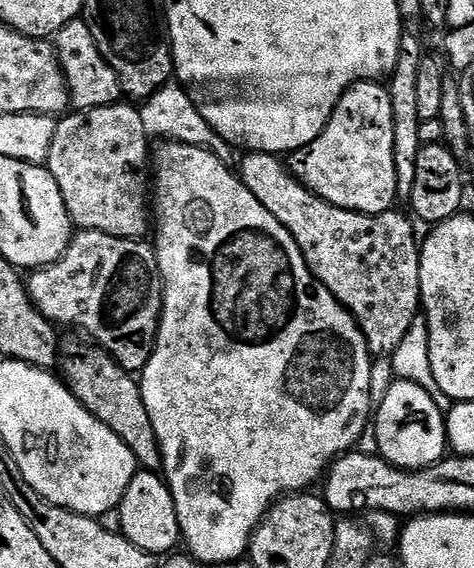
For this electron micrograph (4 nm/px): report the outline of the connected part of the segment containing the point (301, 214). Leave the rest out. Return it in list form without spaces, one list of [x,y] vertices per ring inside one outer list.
[[[246,152],[239,161],[239,176],[247,191],[291,231],[303,259],[313,272],[313,277],[344,309],[357,319],[357,326],[365,336],[370,354],[388,357],[403,343],[403,335],[411,331],[414,321],[418,320],[421,308],[421,284],[419,283],[419,263],[421,251],[419,237],[413,234],[414,222],[408,216],[390,211],[387,213],[356,213],[350,209],[340,209],[315,195],[307,186],[298,181],[289,171],[289,166],[280,156],[272,153]]]

